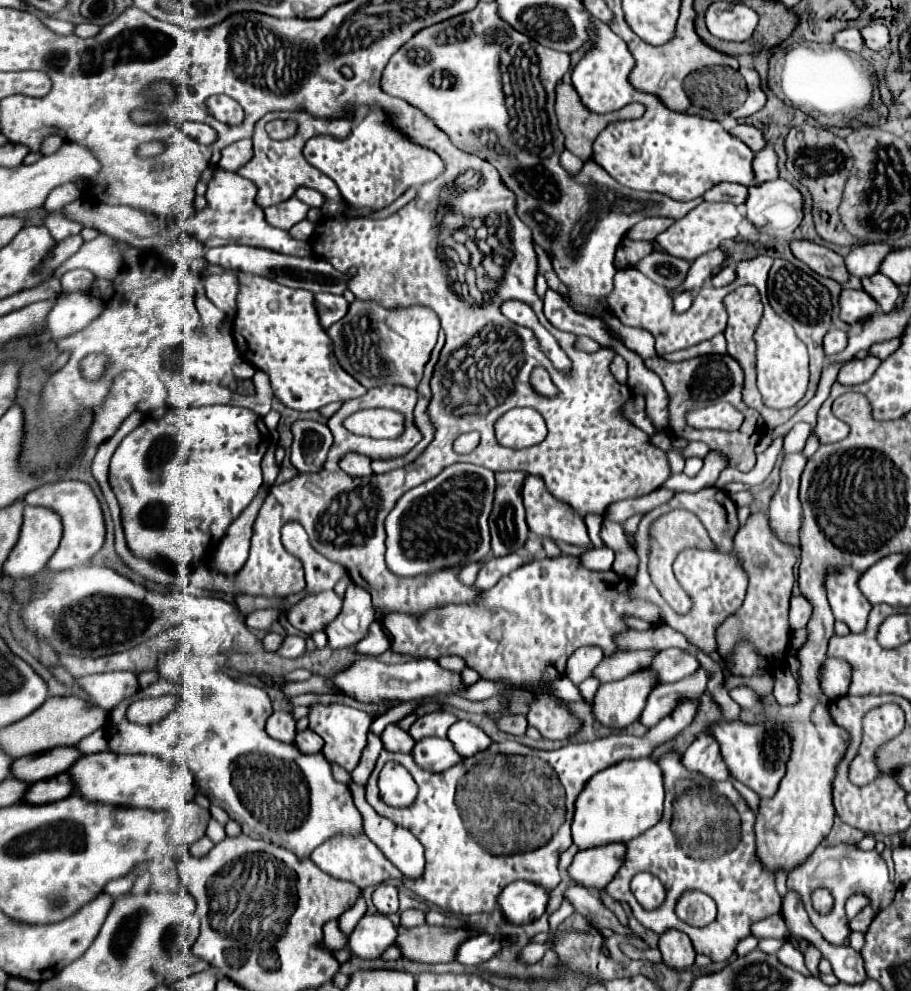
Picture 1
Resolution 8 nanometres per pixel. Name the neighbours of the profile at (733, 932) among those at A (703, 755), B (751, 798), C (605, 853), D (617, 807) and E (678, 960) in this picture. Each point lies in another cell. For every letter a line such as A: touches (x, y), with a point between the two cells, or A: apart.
A: touches (681, 762)
B: touches (743, 797)
C: touches (620, 868)
D: touches (664, 804)
E: touches (685, 934)

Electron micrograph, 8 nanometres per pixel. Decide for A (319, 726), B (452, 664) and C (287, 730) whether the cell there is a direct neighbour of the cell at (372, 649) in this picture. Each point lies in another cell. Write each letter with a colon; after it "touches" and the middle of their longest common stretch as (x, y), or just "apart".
A: apart
B: apart
C: apart

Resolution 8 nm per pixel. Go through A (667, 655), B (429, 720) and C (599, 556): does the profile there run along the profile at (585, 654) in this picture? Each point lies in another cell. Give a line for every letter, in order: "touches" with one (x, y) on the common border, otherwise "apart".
A: apart
B: apart
C: apart

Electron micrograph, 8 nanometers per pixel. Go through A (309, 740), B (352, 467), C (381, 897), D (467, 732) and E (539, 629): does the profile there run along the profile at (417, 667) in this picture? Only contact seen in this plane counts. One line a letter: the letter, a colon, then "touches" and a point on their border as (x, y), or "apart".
A: apart
B: apart
C: apart
D: apart
E: touches (424, 657)

